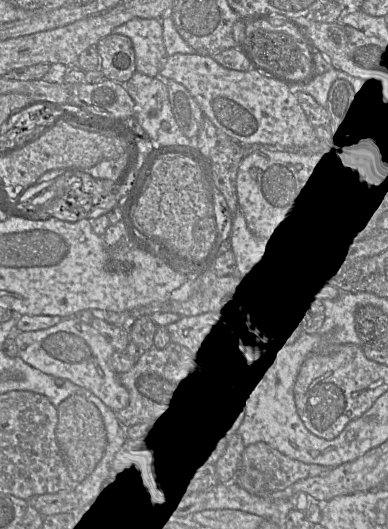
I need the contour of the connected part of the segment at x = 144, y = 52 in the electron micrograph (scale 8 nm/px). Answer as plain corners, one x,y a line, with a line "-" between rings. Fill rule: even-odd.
133,18
117,27
113,33
131,39
138,72
150,77
159,75
168,56
163,40
161,18

